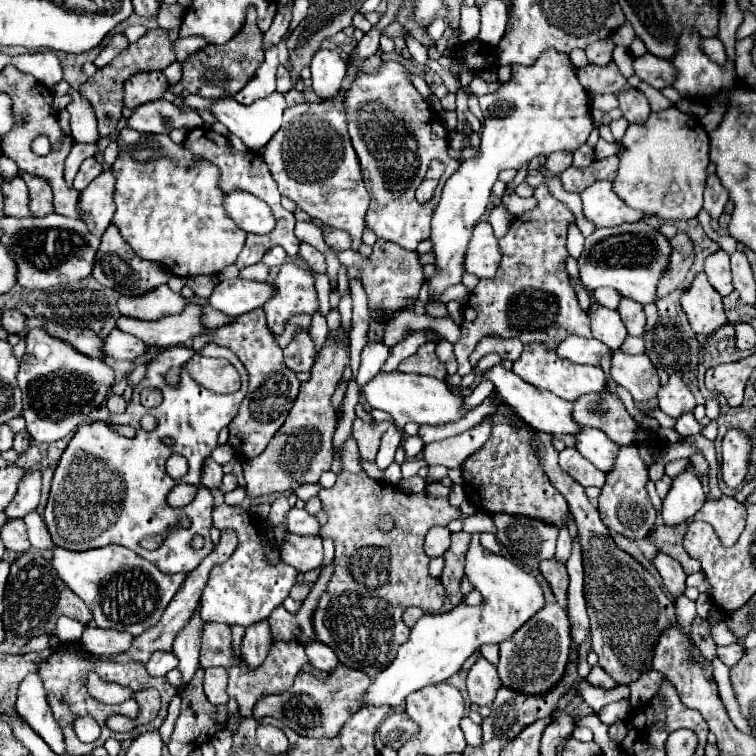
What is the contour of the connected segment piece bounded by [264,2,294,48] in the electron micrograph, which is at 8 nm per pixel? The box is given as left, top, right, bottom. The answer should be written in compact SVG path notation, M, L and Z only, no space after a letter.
M292 2L278 6L276 18L274 18L274 22L272 22L270 30L264 34L264 48L268 48L268 46L276 44L276 42L278 42L278 40L288 32L290 22L292 22L292 6L294 6Z

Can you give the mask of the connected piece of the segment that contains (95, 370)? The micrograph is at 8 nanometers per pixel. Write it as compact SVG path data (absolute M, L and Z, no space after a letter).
M34 328L28 330L26 334L26 354L20 360L20 370L18 370L18 386L22 390L22 402L24 402L24 420L26 420L26 430L30 436L38 442L56 442L64 438L66 434L74 432L90 414L94 406L100 406L106 396L108 388L112 388L114 382L114 370L100 358L90 358L74 350L70 344L60 342L56 338L50 338L46 330Z

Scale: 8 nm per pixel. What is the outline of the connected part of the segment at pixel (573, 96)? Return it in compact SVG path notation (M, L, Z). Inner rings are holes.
M544 50L532 66L513 64L512 78L506 84L500 84L500 88L496 92L480 96L480 108L486 116L486 120L482 124L480 150L474 158L464 160L460 164L460 168L446 180L440 202L438 202L434 216L432 216L430 240L432 240L432 254L436 258L436 262L434 262L436 272L428 278L428 294L430 294L432 302L436 302L436 298L446 288L461 283L466 248L468 248L468 242L472 238L472 230L474 230L476 222L486 214L486 206L490 200L492 186L498 178L498 172L504 168L518 170L518 168L526 166L536 156L548 158L554 152L576 152L582 144L586 144L586 140L594 128L592 118L590 118L590 110L592 110L590 96L584 90L584 86L580 84L568 54L558 52L558 50Z

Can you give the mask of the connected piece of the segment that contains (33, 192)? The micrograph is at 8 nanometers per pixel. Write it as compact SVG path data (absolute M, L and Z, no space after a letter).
M20 172L24 182L28 184L28 198L30 198L30 212L32 216L46 216L54 210L52 206L52 190L46 184L44 178L30 176L26 172Z

